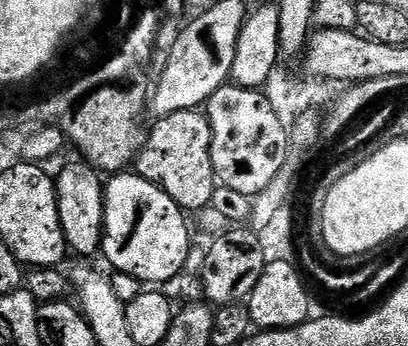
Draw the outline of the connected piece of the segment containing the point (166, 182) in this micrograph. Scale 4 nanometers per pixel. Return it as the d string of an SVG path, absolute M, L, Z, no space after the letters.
M200 109L178 111L159 118L153 125L156 126L153 129L151 126L147 130L144 145L140 149L140 154L136 156L135 172L139 173L142 179L146 179L162 191L166 191L166 195L170 195L170 199L174 199L176 206L182 210L201 211L211 206L212 196L216 191L218 182L212 162L212 125L208 122L207 112Z

